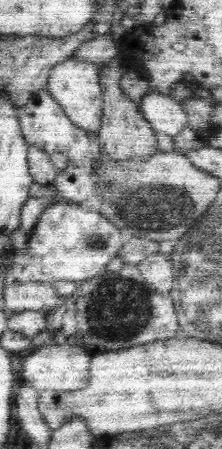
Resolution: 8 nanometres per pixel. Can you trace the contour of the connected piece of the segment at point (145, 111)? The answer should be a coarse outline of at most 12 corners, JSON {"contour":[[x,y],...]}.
{"contour":[[143,95],[140,112],[155,132],[178,135],[188,123],[181,103]]}

